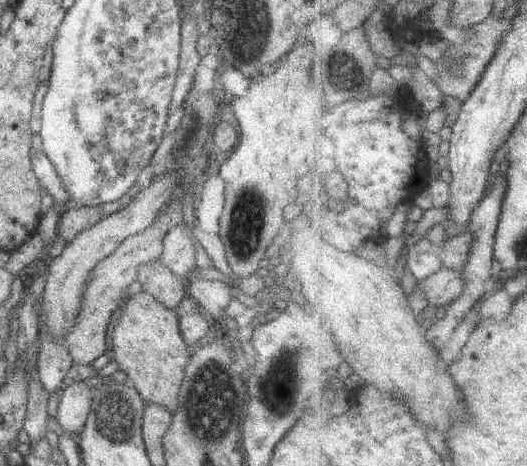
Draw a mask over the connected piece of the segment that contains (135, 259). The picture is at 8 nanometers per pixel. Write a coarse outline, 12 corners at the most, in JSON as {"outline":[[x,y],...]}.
{"outline":[[171,201],[90,275],[78,323],[63,338],[74,365],[106,354],[106,327],[138,270],[158,261],[183,221]]}

